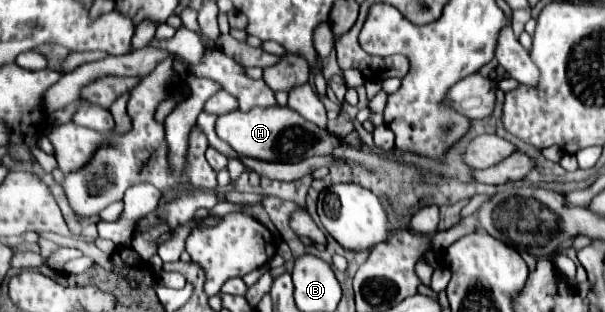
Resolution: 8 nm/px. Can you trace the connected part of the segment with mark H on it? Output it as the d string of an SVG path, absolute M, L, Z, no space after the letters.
M255 106L249 112L233 110L217 118L215 132L237 154L263 160L263 162L283 162L283 164L295 164L311 156L331 154L339 144L331 132L313 126L311 122L303 120L297 112L293 112L287 106L273 106L273 108Z

